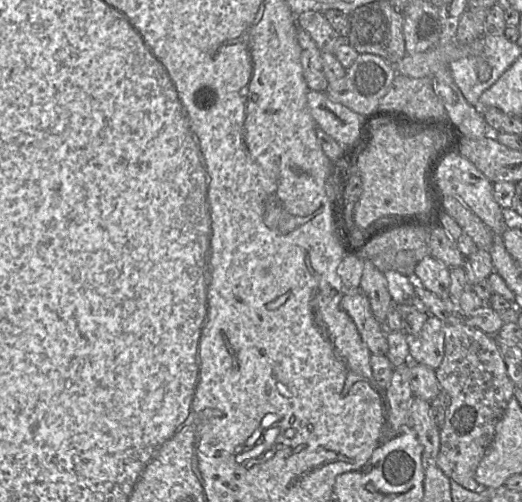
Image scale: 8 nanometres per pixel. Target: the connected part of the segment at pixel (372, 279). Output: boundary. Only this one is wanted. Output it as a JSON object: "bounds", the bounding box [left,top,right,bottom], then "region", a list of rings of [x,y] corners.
{"bounds":[359,260,395,324],"region":[[[363,260],[359,289],[367,296],[375,318],[383,324],[389,309],[395,303],[389,293],[384,273],[369,260]]]}

